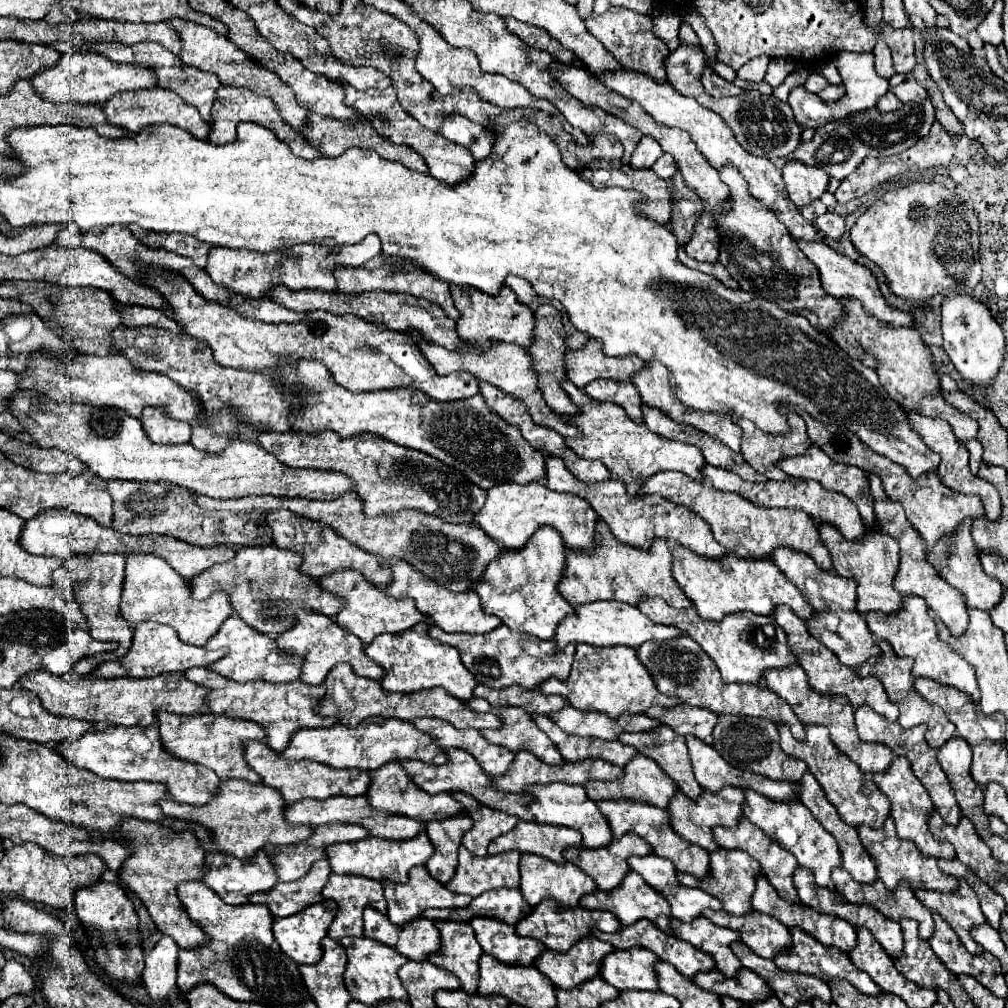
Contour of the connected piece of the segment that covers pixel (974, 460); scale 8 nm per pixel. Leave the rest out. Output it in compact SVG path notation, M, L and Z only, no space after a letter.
M960 440L960 444L968 450L968 454L970 454L970 472L976 476L980 460L982 460L982 446L980 446L978 440Z

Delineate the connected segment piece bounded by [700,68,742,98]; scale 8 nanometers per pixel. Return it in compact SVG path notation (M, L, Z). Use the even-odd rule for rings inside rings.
M706 68L702 72L702 86L706 90L706 94L714 96L714 98L724 98L724 96L738 96L742 94L742 90L738 86L734 86L732 82L726 82L724 78L720 78L718 74L714 74L710 68Z

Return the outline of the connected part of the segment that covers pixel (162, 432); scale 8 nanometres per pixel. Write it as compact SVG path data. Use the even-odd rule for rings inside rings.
M144 408L140 414L140 422L148 438L158 444L184 444L190 440L190 424L166 416L162 408Z

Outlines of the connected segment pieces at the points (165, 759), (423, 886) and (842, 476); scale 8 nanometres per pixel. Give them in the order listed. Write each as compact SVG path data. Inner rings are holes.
M108 726L102 730L86 732L78 740L64 740L58 746L54 746L62 756L84 770L90 770L92 774L108 780L126 780L126 782L162 782L166 784L168 796L176 802L196 804L208 802L208 794L214 794L218 790L220 778L206 770L204 766L190 766L190 762L176 762L170 758L170 754L162 754L162 746L158 746L158 730L152 728L124 728L124 726Z
M414 866L410 870L406 884L396 884L396 882L384 880L382 886L384 886L384 898L388 902L388 914L386 916L396 926L412 922L412 918L418 918L422 914L422 910L428 910L428 908L462 908L462 906L468 906L472 900L470 896L458 896L458 894L446 890L446 886L436 882L424 866Z
M810 446L804 454L798 454L798 456L790 456L790 458L782 458L780 462L776 462L776 466L786 472L788 476L794 476L794 478L804 478L804 480L816 480L820 482L826 490L834 490L834 492L840 492L844 494L846 498L850 498L862 520L864 520L864 526L872 526L874 524L874 512L872 512L872 506L874 506L874 500L870 498L870 490L868 490L868 476L864 470L858 470L856 466L848 466L848 464L838 464L834 460L830 460L826 454L822 454L822 450L818 450L818 446Z

